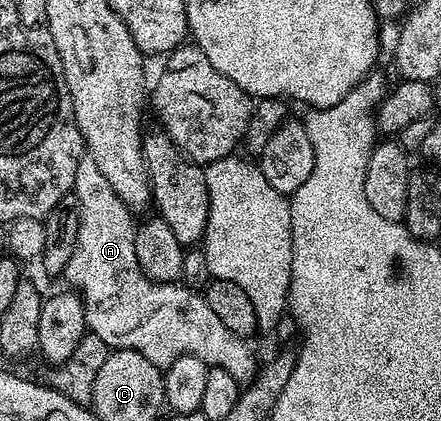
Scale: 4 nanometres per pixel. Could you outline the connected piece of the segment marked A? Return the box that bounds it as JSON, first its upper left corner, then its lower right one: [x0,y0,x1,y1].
[62,154,258,382]

